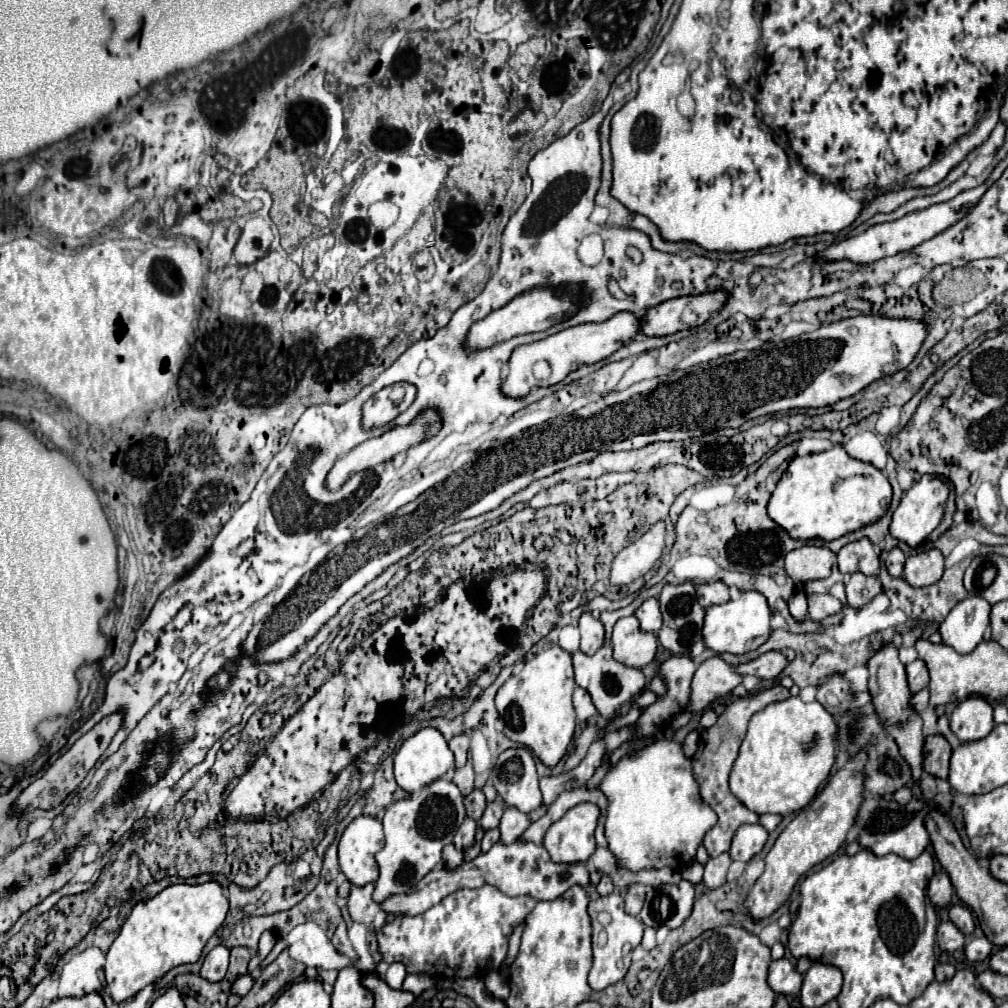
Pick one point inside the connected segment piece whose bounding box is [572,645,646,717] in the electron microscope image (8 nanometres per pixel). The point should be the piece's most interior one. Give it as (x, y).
(610, 683)

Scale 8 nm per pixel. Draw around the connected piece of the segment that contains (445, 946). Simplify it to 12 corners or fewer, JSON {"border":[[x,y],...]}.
{"border":[[458,889],[378,933],[384,963],[468,979],[498,971],[534,909]]}

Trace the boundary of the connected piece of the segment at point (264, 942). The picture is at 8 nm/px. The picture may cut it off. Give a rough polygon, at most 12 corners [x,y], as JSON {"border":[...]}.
{"border":[[272,930],[263,932],[259,954],[250,959],[248,973],[260,965],[277,941]]}

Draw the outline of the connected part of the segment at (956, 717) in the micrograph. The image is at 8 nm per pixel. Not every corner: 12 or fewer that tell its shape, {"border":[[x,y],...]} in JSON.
{"border":[[968,697],[950,717],[960,741],[976,741],[994,729],[994,707]]}

